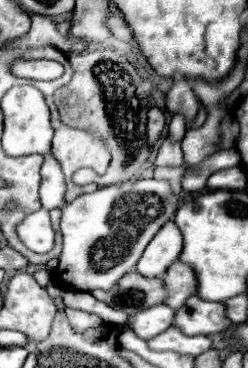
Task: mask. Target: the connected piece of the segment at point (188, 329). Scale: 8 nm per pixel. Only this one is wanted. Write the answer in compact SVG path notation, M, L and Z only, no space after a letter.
M197 295L189 297L185 301L185 307L181 307L175 315L175 325L185 335L217 335L223 333L229 323L231 321L225 313L223 303L205 301Z

